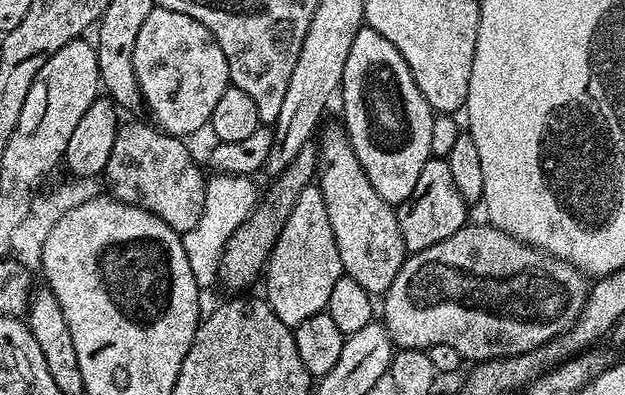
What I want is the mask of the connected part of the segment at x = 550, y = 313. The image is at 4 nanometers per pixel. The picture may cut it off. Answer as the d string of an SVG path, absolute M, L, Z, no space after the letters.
M467 223L455 235L447 235L443 243L406 256L395 283L383 294L383 324L397 349L428 351L435 343L447 343L466 362L499 361L502 357L523 355L566 333L585 309L590 288L586 274L571 263L524 245L491 224Z

